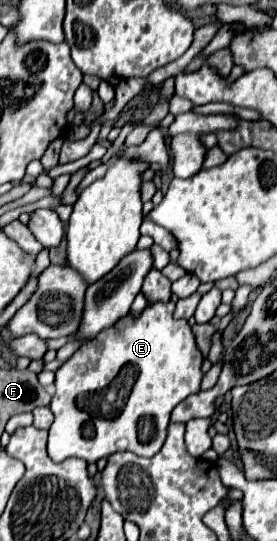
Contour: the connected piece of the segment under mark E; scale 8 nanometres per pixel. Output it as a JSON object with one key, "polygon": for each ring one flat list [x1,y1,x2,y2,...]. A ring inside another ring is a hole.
{"polygon":[[170,301,170,303,154,303,154,305,148,305,148,307,140,313,140,319,136,319,136,323,124,323,124,331,116,331,116,325,112,325,112,329,106,329,106,331,98,333,94,339,90,339,88,343,84,343,84,347,80,347,80,351,76,351,76,353,56,371,56,395,54,395,52,403,50,403,50,411,54,413,54,423,52,423,52,427,50,427,50,435,48,435,48,455,50,455,56,463,60,463,60,461,64,461,64,459,68,459,68,457,78,457,78,459,84,459,86,463,96,463,98,459,110,457,112,453,118,453,118,451,130,451,130,453,136,453,136,455,140,455,140,457,154,457,154,455,160,451,160,447,162,447,164,441,166,441,166,429,168,429,168,423,170,423,170,413,172,413,172,409,174,409,178,403,182,403,186,397,190,397,190,395,194,395,194,393,200,391,200,381,202,381,202,375,204,375,204,373,202,373,202,355,200,355,200,351,198,351,198,347,196,347,196,341,194,341,194,335,192,335,192,329,190,329,188,321,186,321,186,319,174,319,172,313,174,313,174,303,172,303,172,301],[120,373,128,373,128,375,130,375,130,381,134,381,132,387,130,387,128,399,124,399,124,409,122,409,122,405,120,405,120,409,116,409,116,413,112,413,112,417,106,417,106,413,104,413,104,417,102,417,102,415,98,415,98,395,104,397,106,393,100,393,100,391,112,387,112,383,118,379]]}

